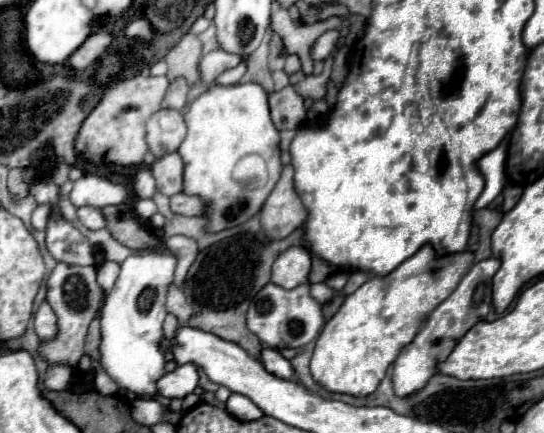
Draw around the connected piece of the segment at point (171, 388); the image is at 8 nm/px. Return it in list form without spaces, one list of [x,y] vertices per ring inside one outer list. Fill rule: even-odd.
[[[183,364],[183,366],[177,366],[173,372],[165,374],[159,382],[157,382],[157,388],[159,388],[159,394],[165,396],[165,398],[185,398],[189,396],[199,384],[199,372],[197,372],[197,366],[195,364]]]

